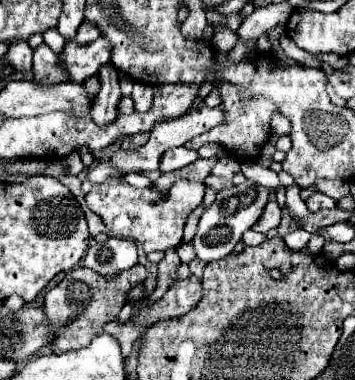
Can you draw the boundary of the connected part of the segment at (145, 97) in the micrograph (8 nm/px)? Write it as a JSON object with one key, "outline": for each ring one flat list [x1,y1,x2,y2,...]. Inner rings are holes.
{"outline":[[135,84,131,98,135,102,135,110,137,112,147,112,151,108,151,102,153,102,153,86]]}

